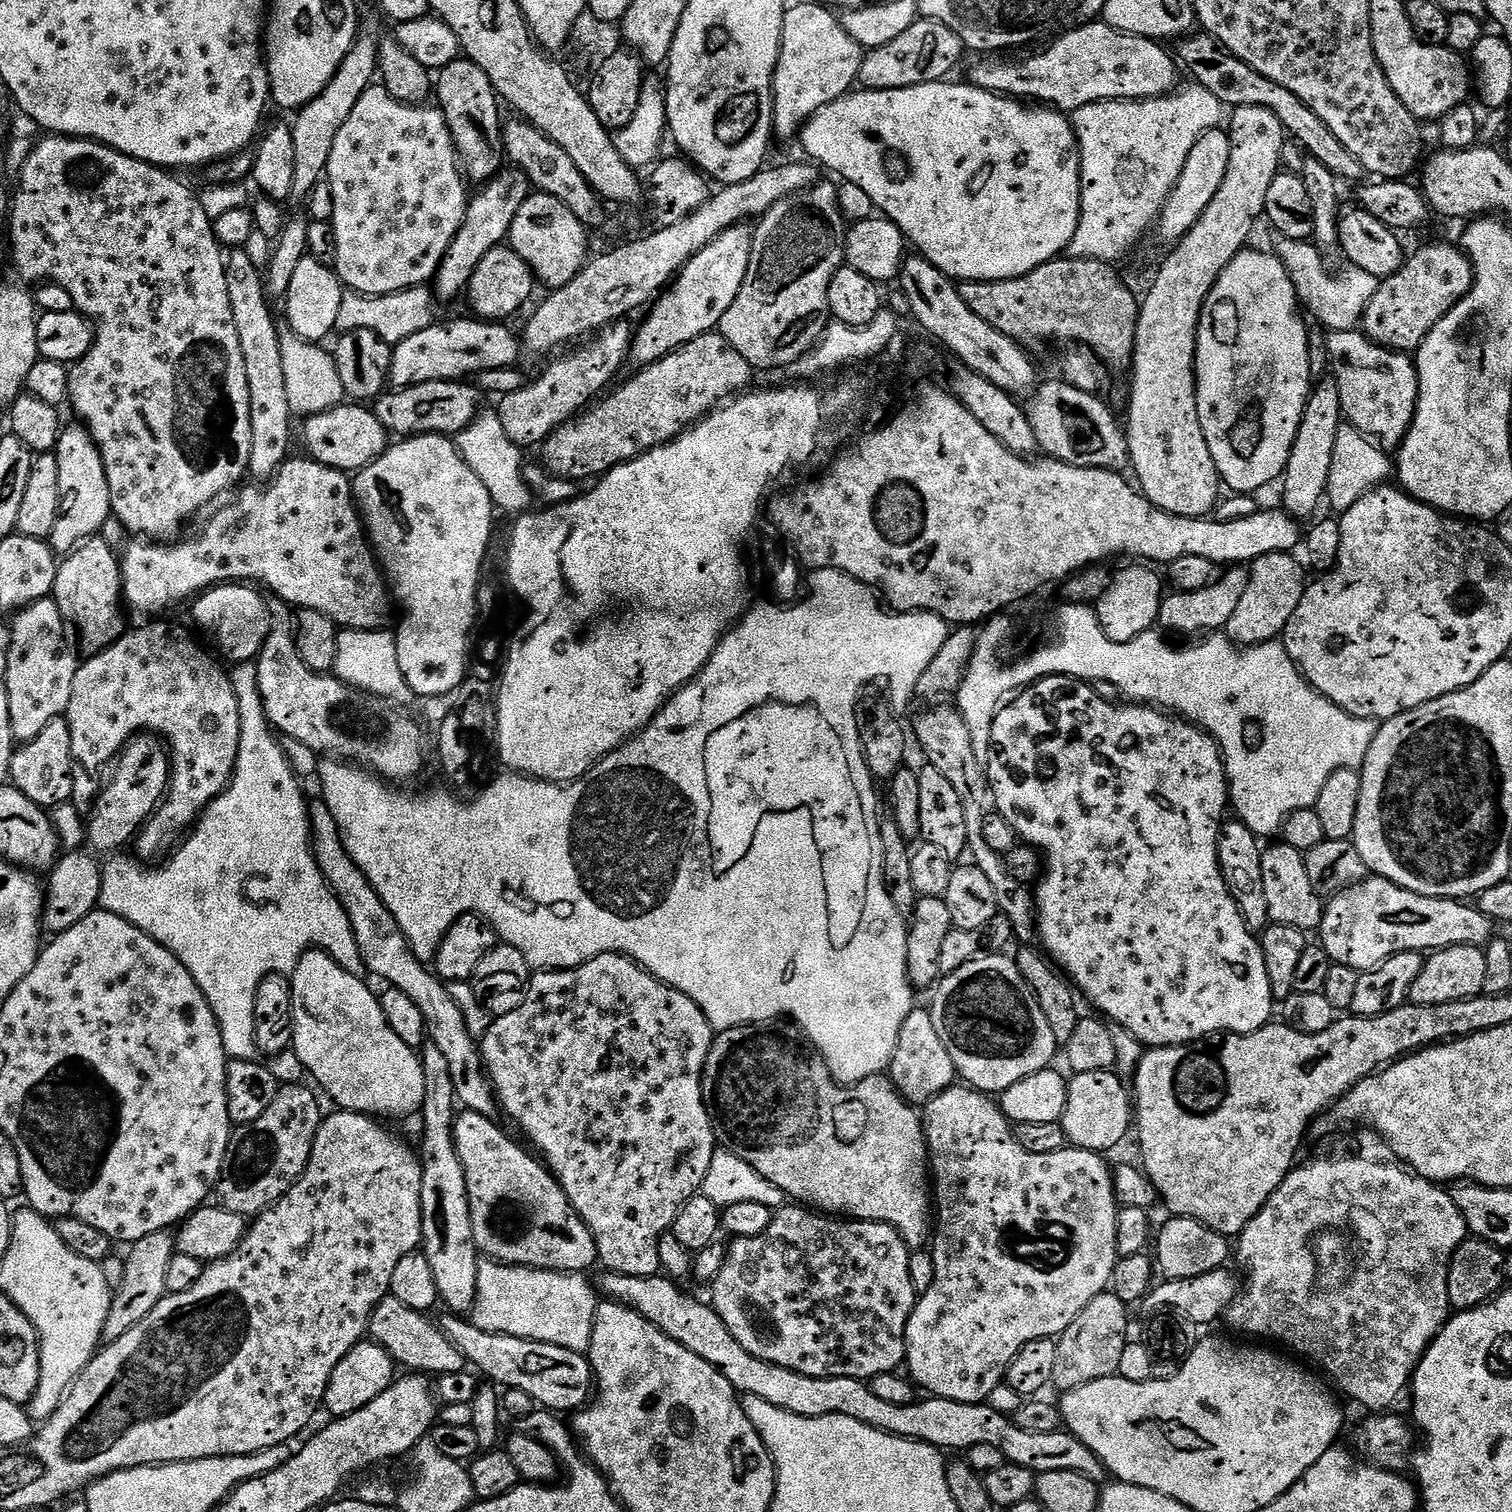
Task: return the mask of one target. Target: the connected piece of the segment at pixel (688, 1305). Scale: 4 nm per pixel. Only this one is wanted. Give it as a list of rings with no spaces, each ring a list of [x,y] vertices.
[[[605,1271],[604,1277],[598,1280],[598,1288],[604,1292],[613,1304],[621,1304],[646,1318],[662,1334],[666,1334],[674,1342],[686,1346],[698,1358],[710,1362],[721,1374],[734,1385],[737,1393],[745,1396],[766,1398],[770,1406],[778,1406],[787,1412],[799,1416],[849,1416],[871,1428],[882,1430],[891,1436],[901,1436],[907,1440],[920,1440],[924,1444],[932,1444],[935,1448],[961,1448],[967,1450],[974,1446],[995,1446],[1002,1450],[1005,1461],[1018,1466],[1026,1466],[1026,1470],[1034,1473],[1050,1470],[1074,1470],[1081,1472],[1086,1478],[1097,1482],[1109,1479],[1104,1463],[1077,1438],[1074,1433],[1061,1430],[1050,1434],[1033,1434],[1031,1430],[1022,1430],[1011,1415],[1005,1414],[999,1407],[991,1408],[991,1403],[967,1404],[966,1402],[950,1402],[935,1398],[920,1398],[906,1406],[894,1406],[874,1395],[867,1383],[854,1378],[814,1378],[803,1376],[789,1368],[777,1364],[768,1364],[765,1360],[754,1358],[730,1334],[730,1330],[722,1322],[715,1308],[687,1296],[679,1288],[675,1279],[664,1274],[654,1276],[627,1276],[616,1272]]]

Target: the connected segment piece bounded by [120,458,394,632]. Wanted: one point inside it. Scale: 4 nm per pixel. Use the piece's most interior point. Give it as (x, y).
(302, 537)

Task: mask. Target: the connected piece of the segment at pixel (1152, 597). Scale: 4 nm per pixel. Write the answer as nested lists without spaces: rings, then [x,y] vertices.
[[[1132,562],[1129,568],[1124,568],[1113,575],[1110,586],[1094,607],[1096,617],[1106,634],[1114,642],[1130,642],[1138,638],[1138,634],[1153,631],[1160,619],[1160,603],[1166,595],[1166,584],[1155,567],[1144,562]]]

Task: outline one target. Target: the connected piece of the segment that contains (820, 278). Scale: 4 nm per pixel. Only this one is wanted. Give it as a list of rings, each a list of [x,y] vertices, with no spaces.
[[[817,182],[806,190],[790,194],[782,198],[764,216],[759,217],[752,233],[752,249],[750,250],[750,266],[746,270],[746,278],[742,282],[742,290],[738,290],[738,298],[734,298],[734,306],[726,310],[718,325],[720,335],[750,362],[753,370],[760,368],[776,368],[783,370],[787,364],[802,358],[820,341],[824,327],[830,323],[828,310],[828,291],[830,278],[839,268],[845,267],[844,243],[848,237],[846,221],[838,206],[837,185]]]

